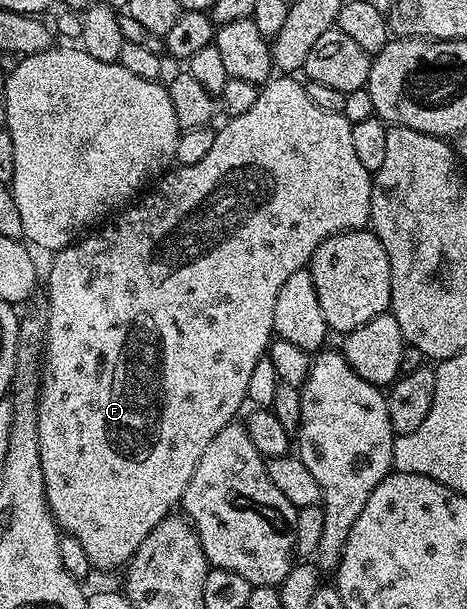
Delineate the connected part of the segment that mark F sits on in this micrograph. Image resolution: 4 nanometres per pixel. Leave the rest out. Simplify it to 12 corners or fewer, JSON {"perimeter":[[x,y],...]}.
{"perimeter":[[264,82],[52,257],[56,523],[126,567],[371,221],[352,122]]}

